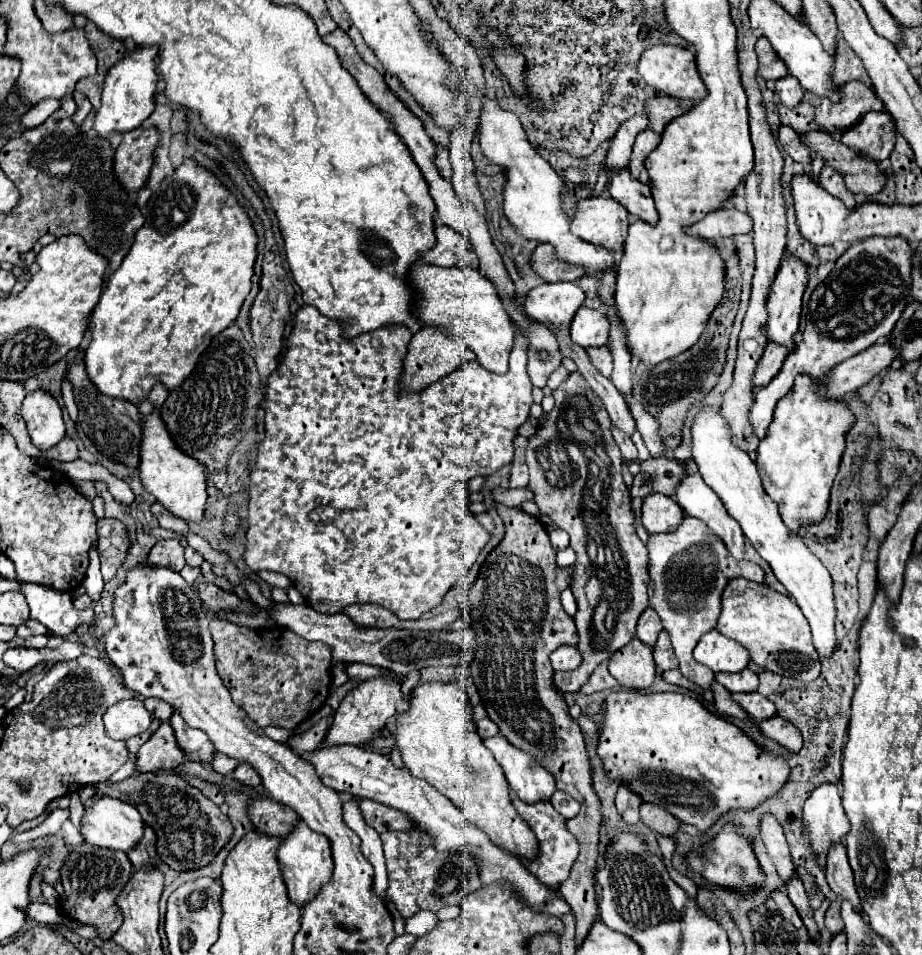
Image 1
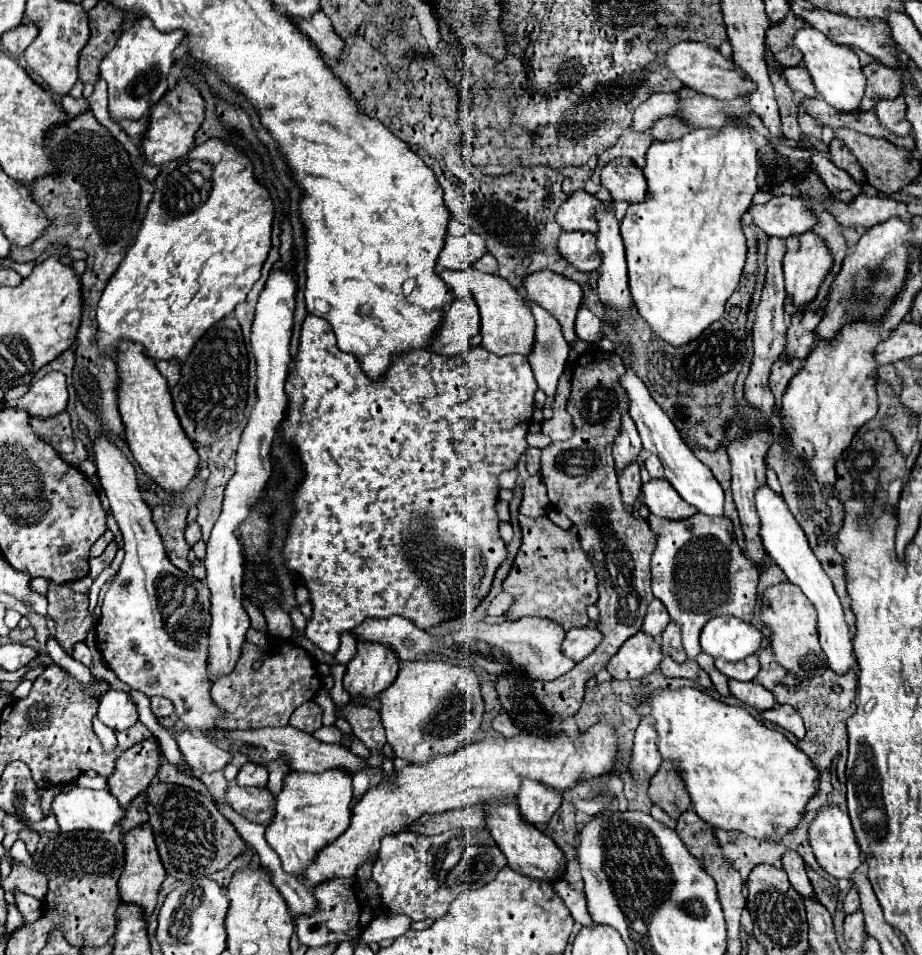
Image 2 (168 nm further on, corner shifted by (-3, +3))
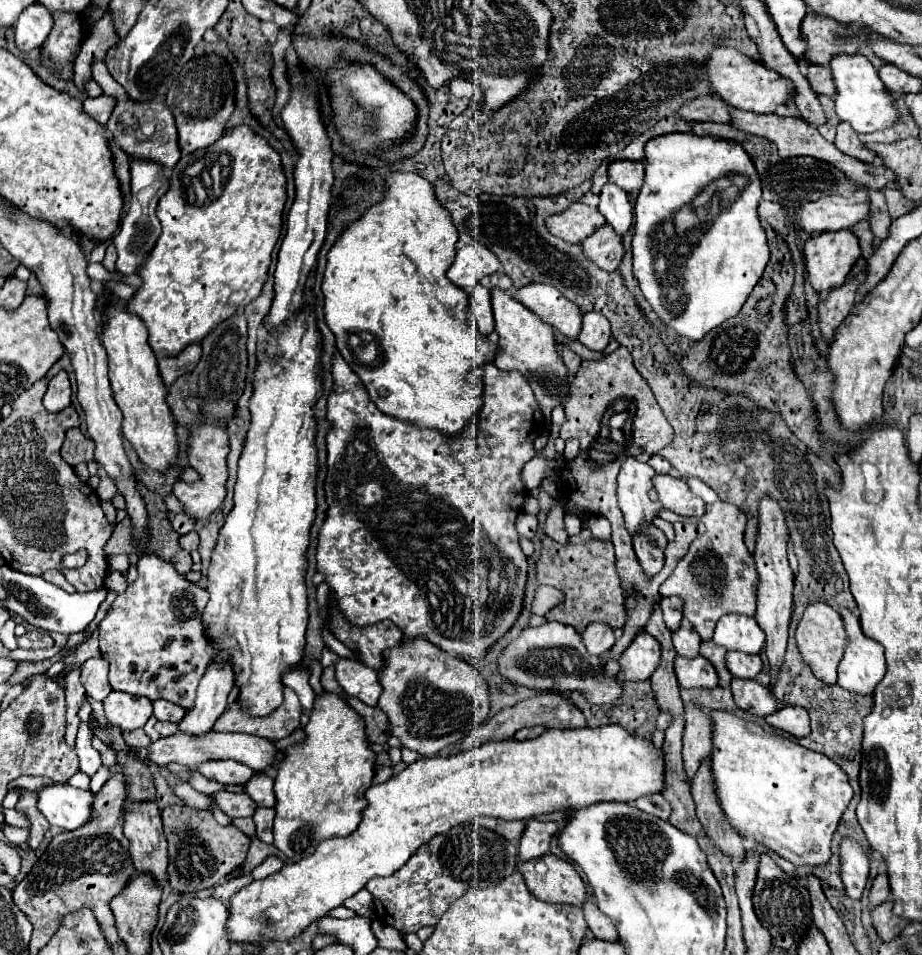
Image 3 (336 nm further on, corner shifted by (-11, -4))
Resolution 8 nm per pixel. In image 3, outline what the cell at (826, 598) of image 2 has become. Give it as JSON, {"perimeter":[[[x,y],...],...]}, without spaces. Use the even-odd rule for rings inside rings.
{"perimeter":[[[837,608],[845,622],[847,644],[839,662],[837,684],[849,692],[871,694],[885,676],[885,656],[879,642],[861,632],[859,618],[847,608]]]}

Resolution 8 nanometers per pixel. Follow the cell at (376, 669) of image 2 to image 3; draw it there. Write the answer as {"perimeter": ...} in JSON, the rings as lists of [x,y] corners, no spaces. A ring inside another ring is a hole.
{"perimeter":[[[331,600],[331,632],[345,644],[365,666],[381,672],[385,668],[383,652],[403,644],[403,634],[395,624],[381,622],[369,628],[353,628],[337,612]]]}

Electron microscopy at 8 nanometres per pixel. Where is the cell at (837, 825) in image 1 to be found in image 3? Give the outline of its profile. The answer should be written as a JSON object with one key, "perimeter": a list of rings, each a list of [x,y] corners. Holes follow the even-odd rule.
{"perimeter":[[[845,836],[839,846],[839,862],[841,862],[841,880],[845,886],[845,894],[853,900],[859,900],[869,876],[869,858],[861,844],[851,836]]]}

